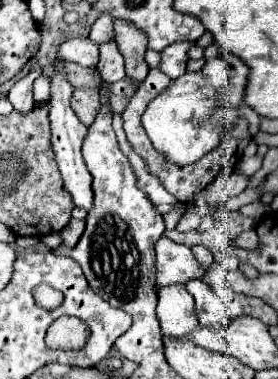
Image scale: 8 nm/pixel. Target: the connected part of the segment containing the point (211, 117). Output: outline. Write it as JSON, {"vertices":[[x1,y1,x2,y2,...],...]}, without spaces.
{"vertices":[[215,57,209,59,201,71,187,71,171,81,171,85,147,105,141,117,153,149,177,167,191,165,215,149,227,127,235,125,241,117,239,105,245,97,247,75,249,69,239,57]]}

